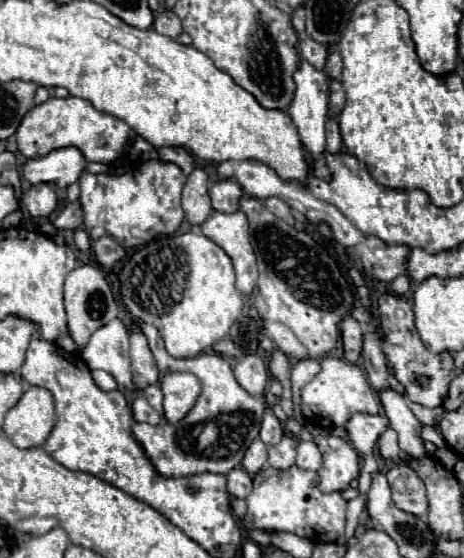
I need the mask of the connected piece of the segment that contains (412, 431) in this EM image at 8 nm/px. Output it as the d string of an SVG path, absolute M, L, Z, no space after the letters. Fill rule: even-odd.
M382 388L378 392L384 414L390 422L390 428L396 430L400 448L410 456L410 458L424 458L424 440L420 438L422 424L416 420L412 410L408 408L408 400L404 394L392 390L392 388Z

